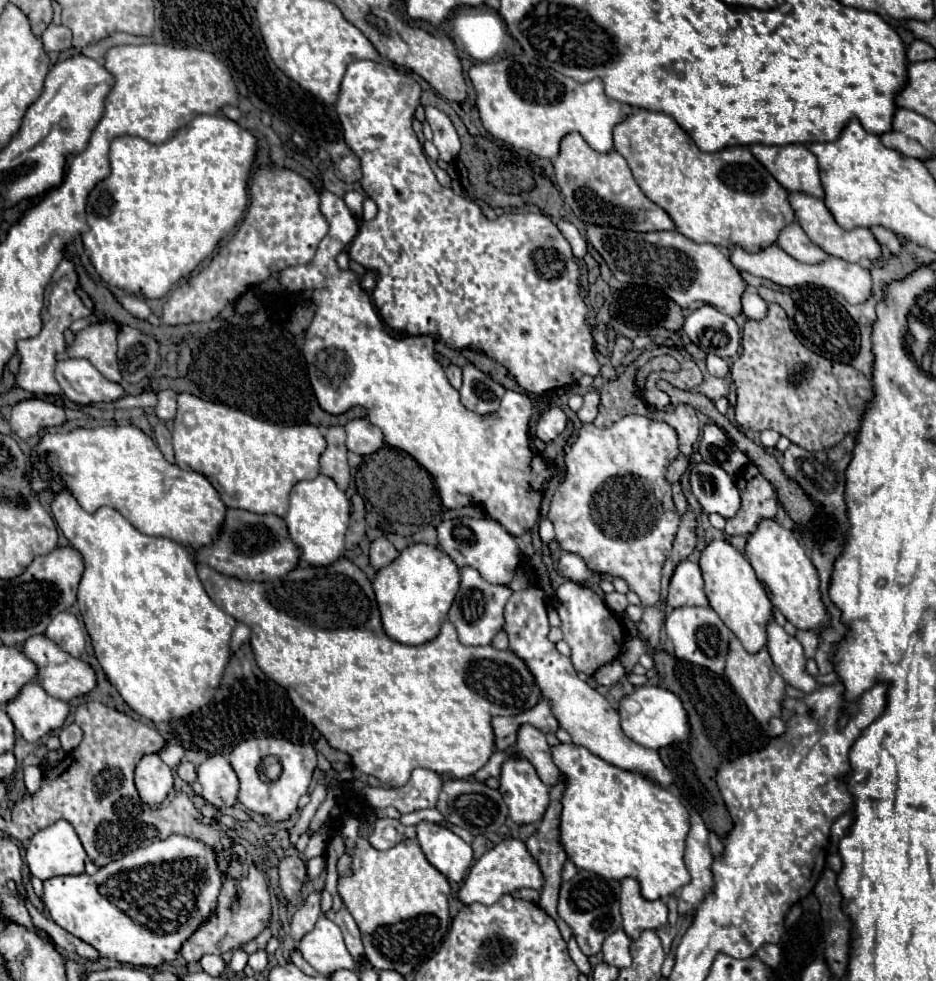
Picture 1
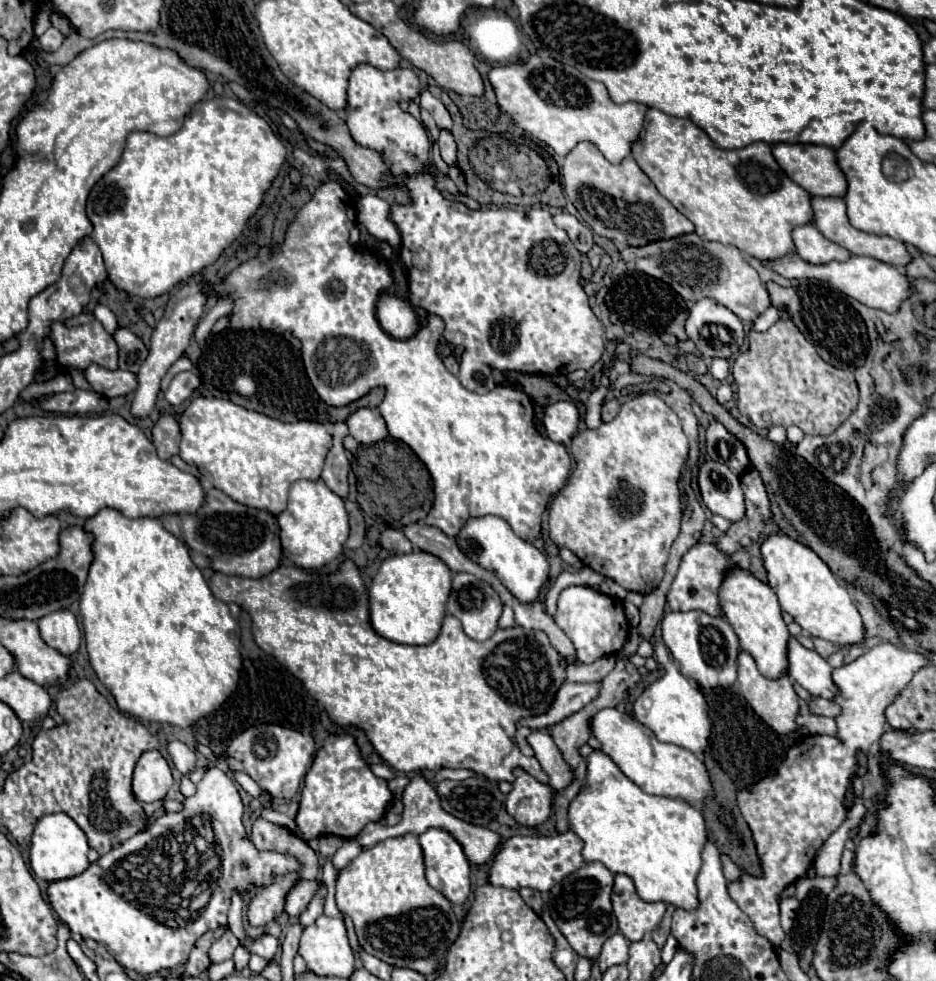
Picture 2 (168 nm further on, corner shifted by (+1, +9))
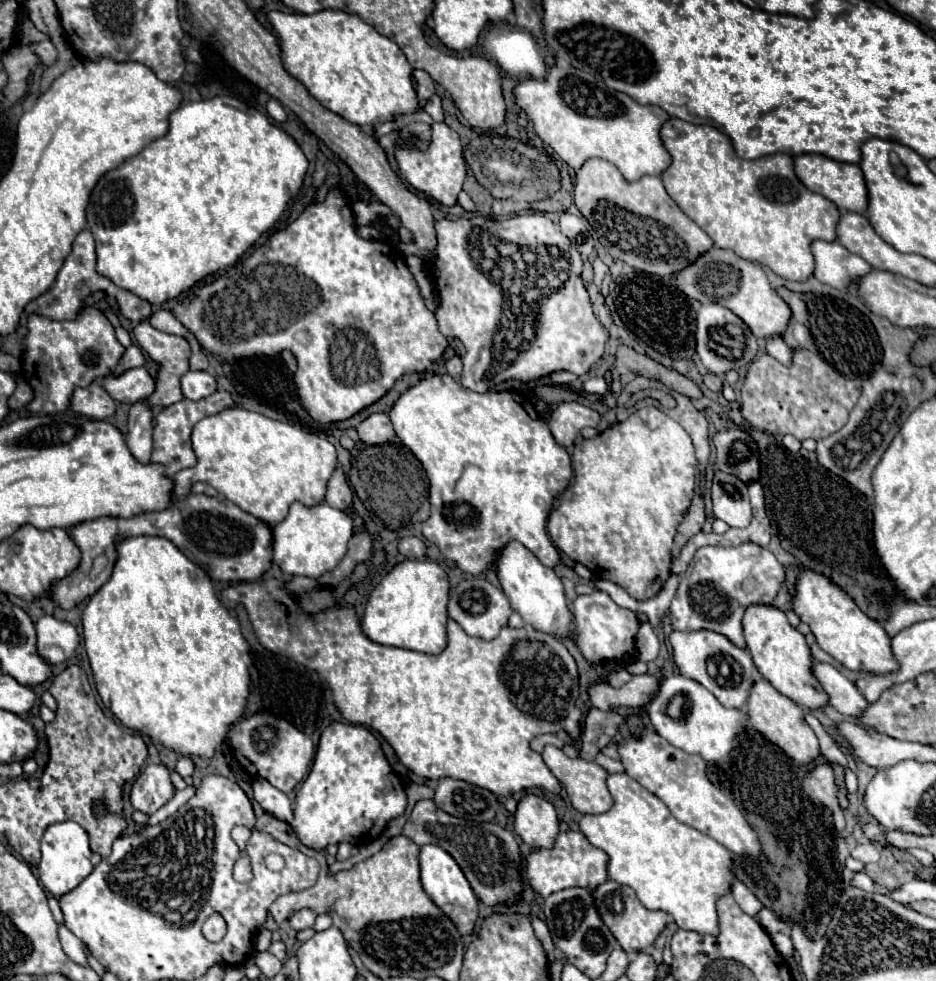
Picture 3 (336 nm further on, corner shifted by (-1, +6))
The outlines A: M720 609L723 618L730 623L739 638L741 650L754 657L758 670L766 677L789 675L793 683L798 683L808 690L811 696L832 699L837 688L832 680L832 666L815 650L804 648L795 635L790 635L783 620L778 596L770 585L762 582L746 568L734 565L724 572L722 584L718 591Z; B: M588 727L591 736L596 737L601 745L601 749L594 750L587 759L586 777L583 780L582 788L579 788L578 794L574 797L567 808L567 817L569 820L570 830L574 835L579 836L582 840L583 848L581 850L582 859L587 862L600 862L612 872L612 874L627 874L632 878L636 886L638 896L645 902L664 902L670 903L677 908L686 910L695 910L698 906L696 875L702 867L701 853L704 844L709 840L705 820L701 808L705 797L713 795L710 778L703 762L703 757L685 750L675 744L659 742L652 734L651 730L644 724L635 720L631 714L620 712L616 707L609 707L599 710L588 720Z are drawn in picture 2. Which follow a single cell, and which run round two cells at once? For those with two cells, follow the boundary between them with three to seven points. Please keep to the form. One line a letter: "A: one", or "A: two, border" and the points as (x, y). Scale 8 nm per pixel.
A: two, border (791, 635), (786, 643), (786, 673)
B: two, border (601, 748), (627, 777), (647, 793), (682, 797), (700, 810)

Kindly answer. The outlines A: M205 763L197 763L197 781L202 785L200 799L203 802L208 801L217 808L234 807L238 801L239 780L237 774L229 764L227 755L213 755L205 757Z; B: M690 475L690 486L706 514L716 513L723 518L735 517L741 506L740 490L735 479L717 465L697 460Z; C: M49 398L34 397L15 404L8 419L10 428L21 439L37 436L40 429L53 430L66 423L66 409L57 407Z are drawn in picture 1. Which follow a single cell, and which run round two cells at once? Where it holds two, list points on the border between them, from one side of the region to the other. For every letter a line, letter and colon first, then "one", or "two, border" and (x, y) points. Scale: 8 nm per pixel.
A: one
B: one
C: one

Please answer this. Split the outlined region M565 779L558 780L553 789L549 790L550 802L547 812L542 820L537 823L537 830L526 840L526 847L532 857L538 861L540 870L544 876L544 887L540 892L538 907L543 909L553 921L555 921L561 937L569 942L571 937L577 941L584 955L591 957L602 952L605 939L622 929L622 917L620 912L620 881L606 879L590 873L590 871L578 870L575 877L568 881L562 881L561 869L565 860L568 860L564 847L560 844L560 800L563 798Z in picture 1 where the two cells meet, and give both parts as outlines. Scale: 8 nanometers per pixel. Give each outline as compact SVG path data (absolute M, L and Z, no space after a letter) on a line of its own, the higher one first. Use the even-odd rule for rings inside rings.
M563 777L558 780L557 784L553 787L553 789L549 790L550 802L547 808L547 812L544 814L542 820L537 823L537 830L526 840L526 847L529 852L531 852L532 857L538 861L540 870L544 876L544 887L540 892L540 900L538 902L538 907L543 909L553 921L555 921L557 927L559 928L559 932L561 933L561 937L563 937L564 941L569 942L572 937L571 929L569 926L565 924L565 921L559 917L557 912L558 905L558 897L561 887L561 869L563 868L563 864L565 860L568 860L567 855L564 852L564 847L560 844L560 810L561 804L560 800L563 798L565 788L565 779Z
M578 870L571 880L561 882L557 912L587 957L602 952L605 939L615 933L615 930L622 929L620 893L620 881L606 879L590 871Z

